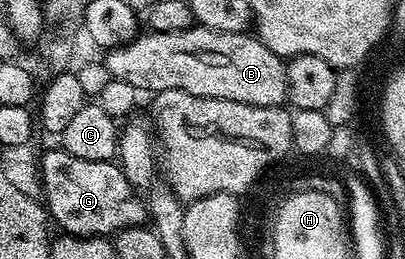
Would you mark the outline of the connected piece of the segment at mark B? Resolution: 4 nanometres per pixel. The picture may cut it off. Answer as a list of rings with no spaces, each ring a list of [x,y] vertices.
[[[192,26],[180,32],[144,31],[127,44],[110,49],[105,63],[114,79],[129,82],[144,93],[154,94],[165,90],[185,90],[201,98],[217,98],[229,102],[241,102],[249,106],[278,108],[288,103],[287,65],[284,57],[278,56],[250,31],[222,32]]]

